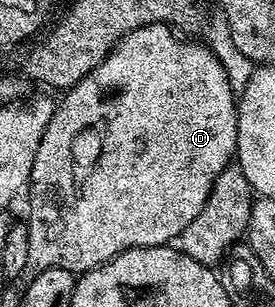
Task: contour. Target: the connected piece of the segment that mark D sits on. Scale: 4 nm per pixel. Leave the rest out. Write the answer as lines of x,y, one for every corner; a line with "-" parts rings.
164,22
136,28
84,80
61,95
36,150
28,183
30,266
64,268
81,276
134,246
173,243
200,214
213,182
235,161
238,108
228,72
214,51
186,38

